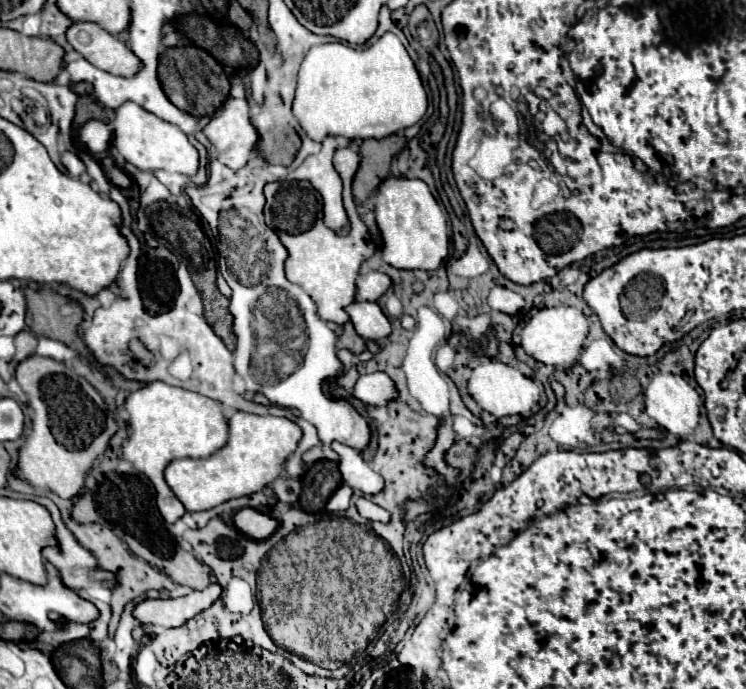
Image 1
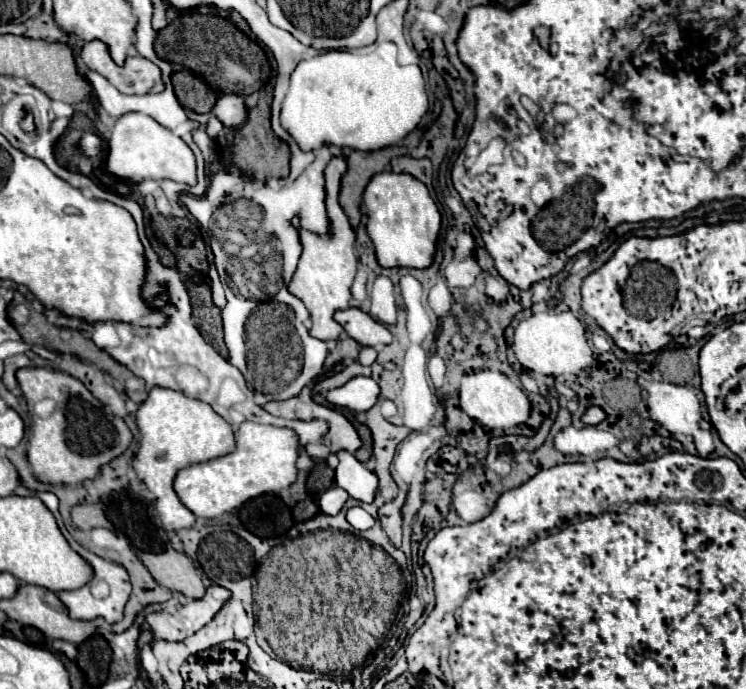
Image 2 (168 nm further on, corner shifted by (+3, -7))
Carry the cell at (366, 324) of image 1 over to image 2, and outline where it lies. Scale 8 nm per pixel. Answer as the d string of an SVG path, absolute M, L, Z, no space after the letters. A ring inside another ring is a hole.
M357 307L337 311L335 321L363 347L381 347L391 343L389 329Z

